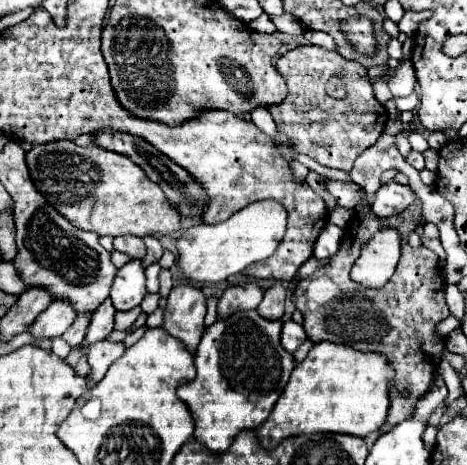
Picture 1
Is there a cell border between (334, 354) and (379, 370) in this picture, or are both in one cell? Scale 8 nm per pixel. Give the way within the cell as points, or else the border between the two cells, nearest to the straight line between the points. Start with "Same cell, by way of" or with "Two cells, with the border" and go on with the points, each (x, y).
Same cell, by way of (355, 366)

